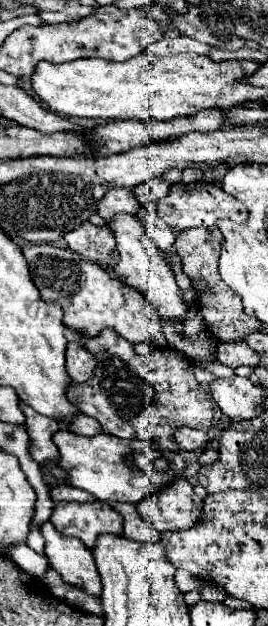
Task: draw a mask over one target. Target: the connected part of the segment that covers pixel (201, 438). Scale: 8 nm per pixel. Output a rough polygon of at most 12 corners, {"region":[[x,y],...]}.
{"region":[[178,428],[176,442],[182,450],[198,450],[210,444],[206,432]]}

